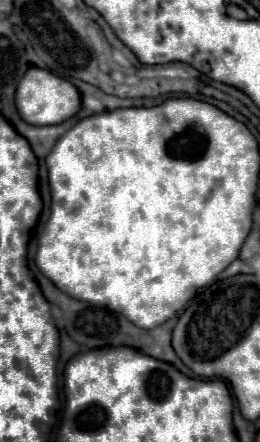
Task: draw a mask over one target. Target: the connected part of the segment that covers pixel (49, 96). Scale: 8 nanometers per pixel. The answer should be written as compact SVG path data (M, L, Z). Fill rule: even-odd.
M30 67L18 83L16 109L18 109L20 117L30 125L56 125L56 123L62 123L62 121L66 121L78 113L80 93L70 81L60 79L58 75L54 75L46 69Z

